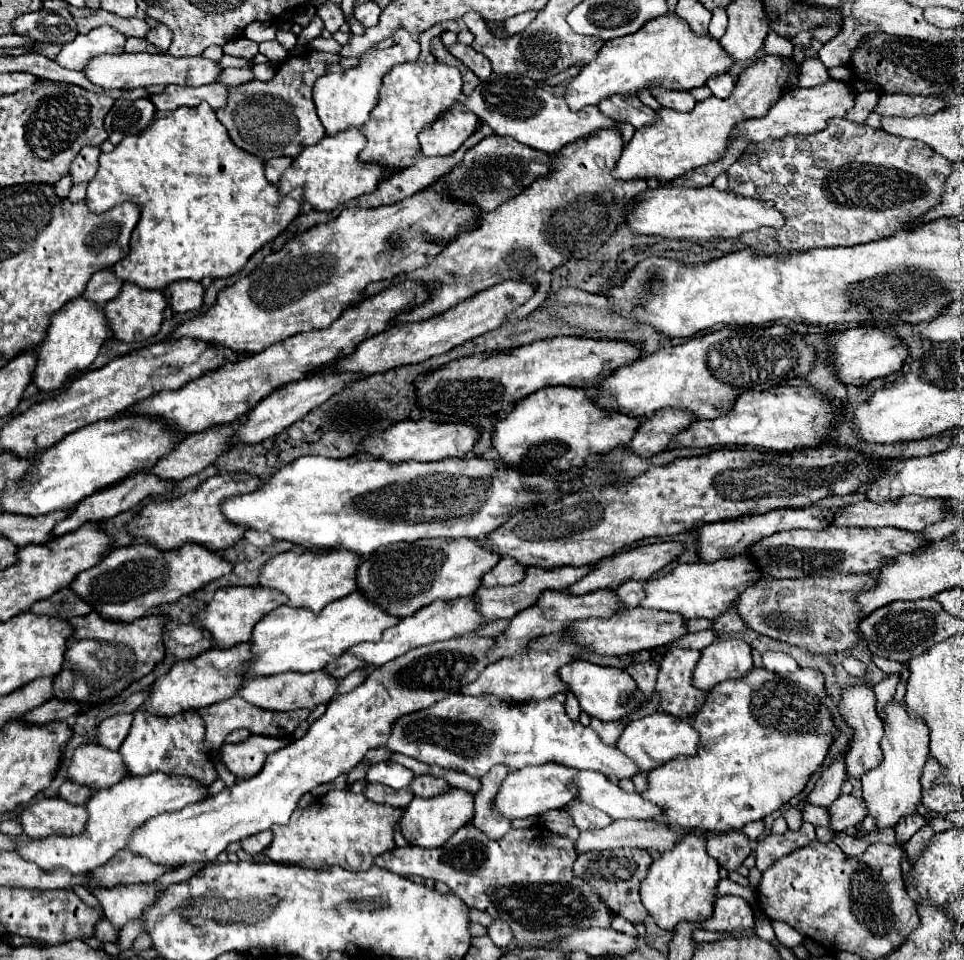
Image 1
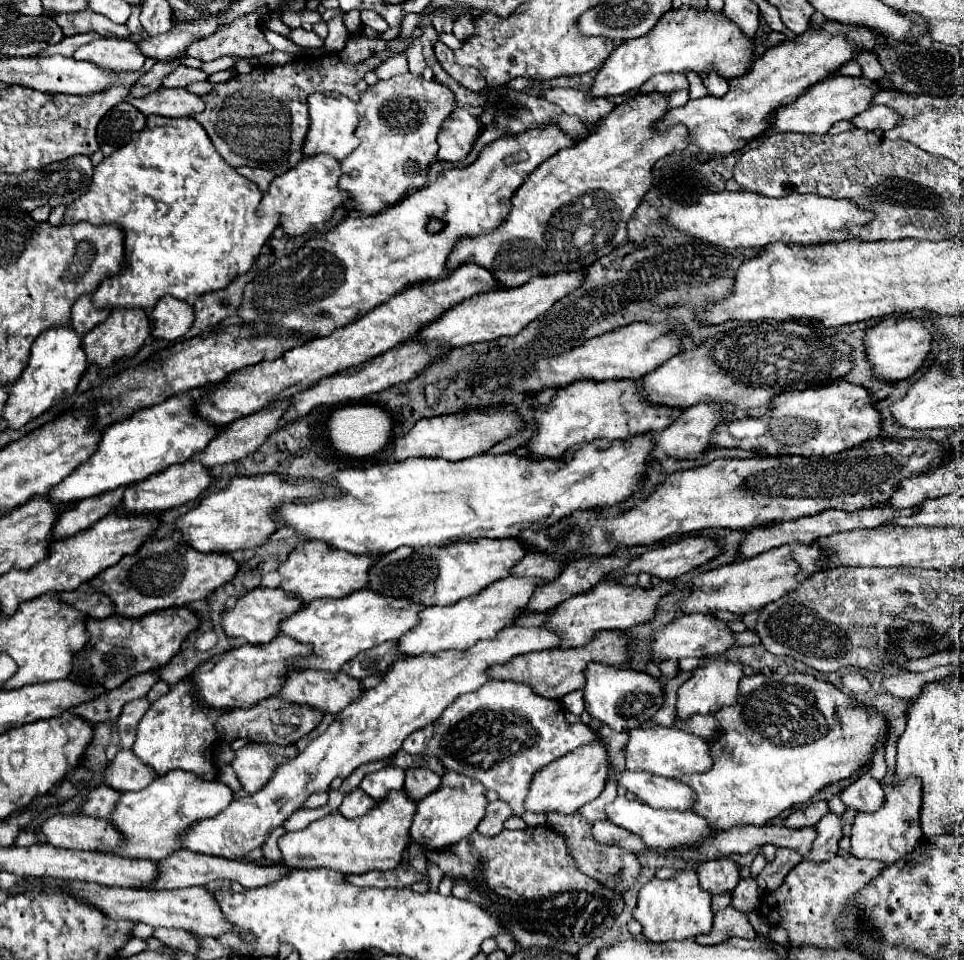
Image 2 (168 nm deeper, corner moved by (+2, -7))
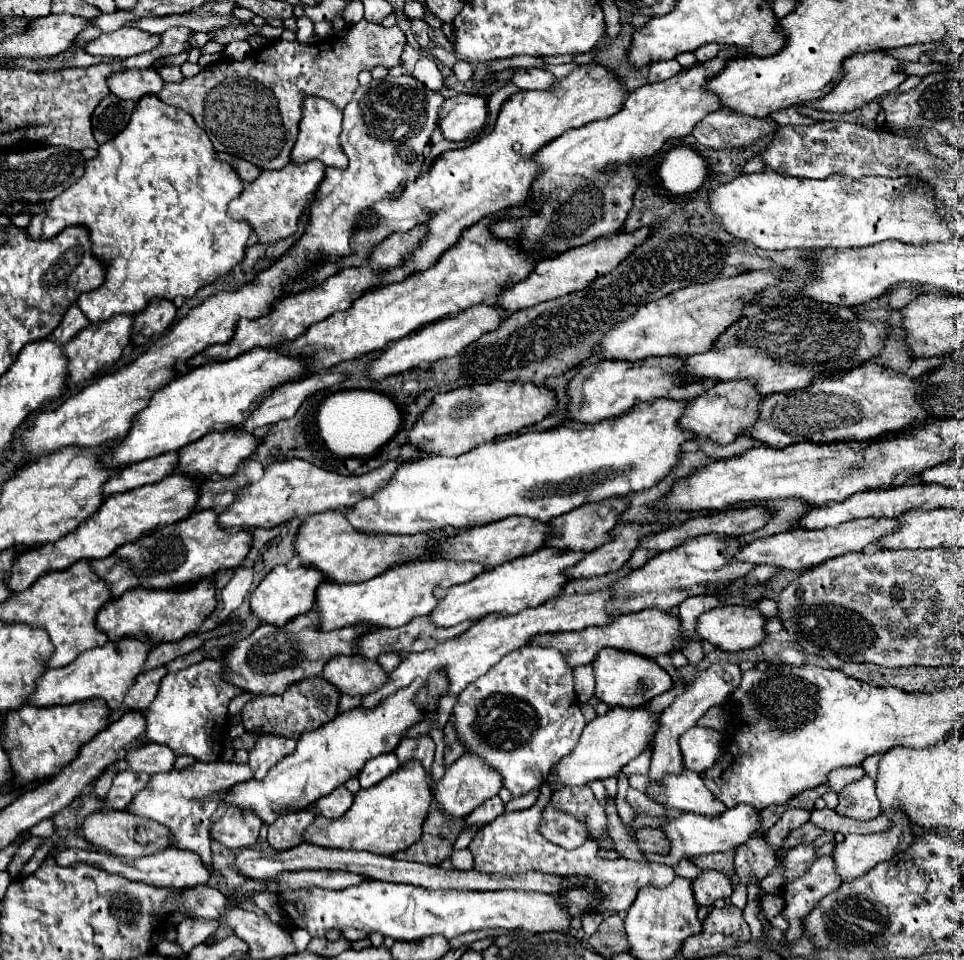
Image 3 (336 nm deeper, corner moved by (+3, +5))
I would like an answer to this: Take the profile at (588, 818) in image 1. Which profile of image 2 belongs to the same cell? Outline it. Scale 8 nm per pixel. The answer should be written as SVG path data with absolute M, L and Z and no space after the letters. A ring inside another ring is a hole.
M593 822L593 836L597 842L601 844L613 844L613 846L621 846L633 854L637 852L647 852L651 848L645 846L645 842L637 836L637 834L631 834L611 822Z

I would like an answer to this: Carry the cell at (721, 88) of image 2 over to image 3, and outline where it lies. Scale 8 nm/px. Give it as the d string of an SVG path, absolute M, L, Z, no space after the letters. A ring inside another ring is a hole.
M711 43L701 46L694 52L694 54L699 63L705 63L706 61L715 58L719 50L720 50L720 46L718 44Z

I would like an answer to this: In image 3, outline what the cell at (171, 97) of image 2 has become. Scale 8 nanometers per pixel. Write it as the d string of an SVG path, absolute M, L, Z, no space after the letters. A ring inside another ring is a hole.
M154 68L146 70L124 70L118 74L112 74L108 80L108 88L112 94L120 96L122 100L134 100L138 102L146 94L162 92L164 80Z

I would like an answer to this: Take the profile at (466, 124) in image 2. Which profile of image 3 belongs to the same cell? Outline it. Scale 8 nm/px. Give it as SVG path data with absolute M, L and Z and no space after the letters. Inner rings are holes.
M456 94L446 98L440 114L440 130L446 140L464 142L476 138L486 126L488 106L482 96Z

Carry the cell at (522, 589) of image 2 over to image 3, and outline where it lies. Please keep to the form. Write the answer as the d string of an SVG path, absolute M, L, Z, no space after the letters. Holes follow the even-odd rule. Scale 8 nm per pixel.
M540 548L534 554L514 558L500 568L482 572L474 580L456 584L442 592L442 596L438 596L438 606L430 612L430 622L438 628L450 628L466 620L476 622L488 614L516 614L520 610L534 608L560 594L560 588L566 582L564 570L582 556L582 552L556 552L552 548Z

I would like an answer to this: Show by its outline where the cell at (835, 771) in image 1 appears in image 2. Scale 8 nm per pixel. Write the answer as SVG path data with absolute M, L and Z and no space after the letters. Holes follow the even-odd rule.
M817 802L809 808L803 808L803 810L795 810L789 814L789 818L783 822L787 828L805 828L805 826L815 826L821 816L825 816L829 812L827 808L827 802Z

